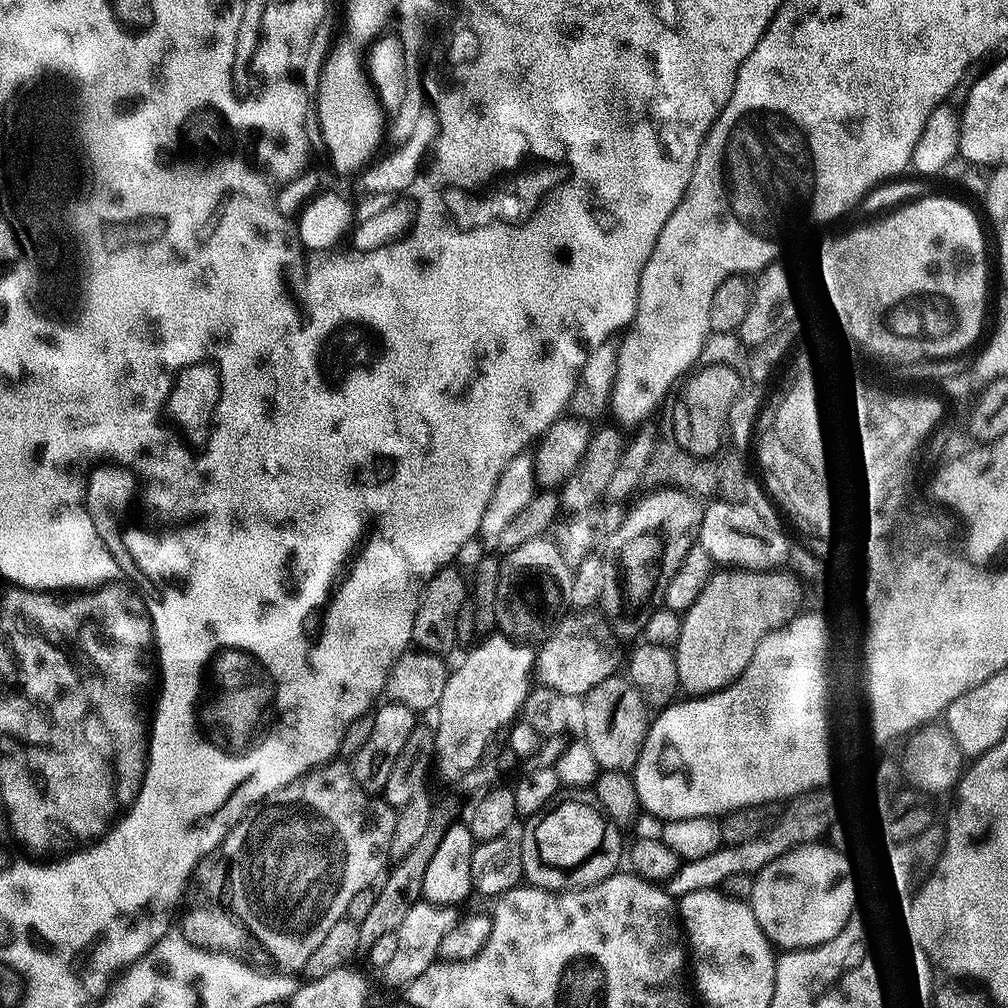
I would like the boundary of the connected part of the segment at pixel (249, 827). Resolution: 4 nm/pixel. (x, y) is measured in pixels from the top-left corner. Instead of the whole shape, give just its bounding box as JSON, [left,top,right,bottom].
[179,763,397,973]

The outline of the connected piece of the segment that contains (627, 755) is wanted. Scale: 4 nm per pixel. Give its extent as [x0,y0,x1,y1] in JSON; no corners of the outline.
[582,674,650,773]

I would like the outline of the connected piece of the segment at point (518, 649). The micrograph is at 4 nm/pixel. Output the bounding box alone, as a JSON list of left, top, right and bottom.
[434,634,535,780]

